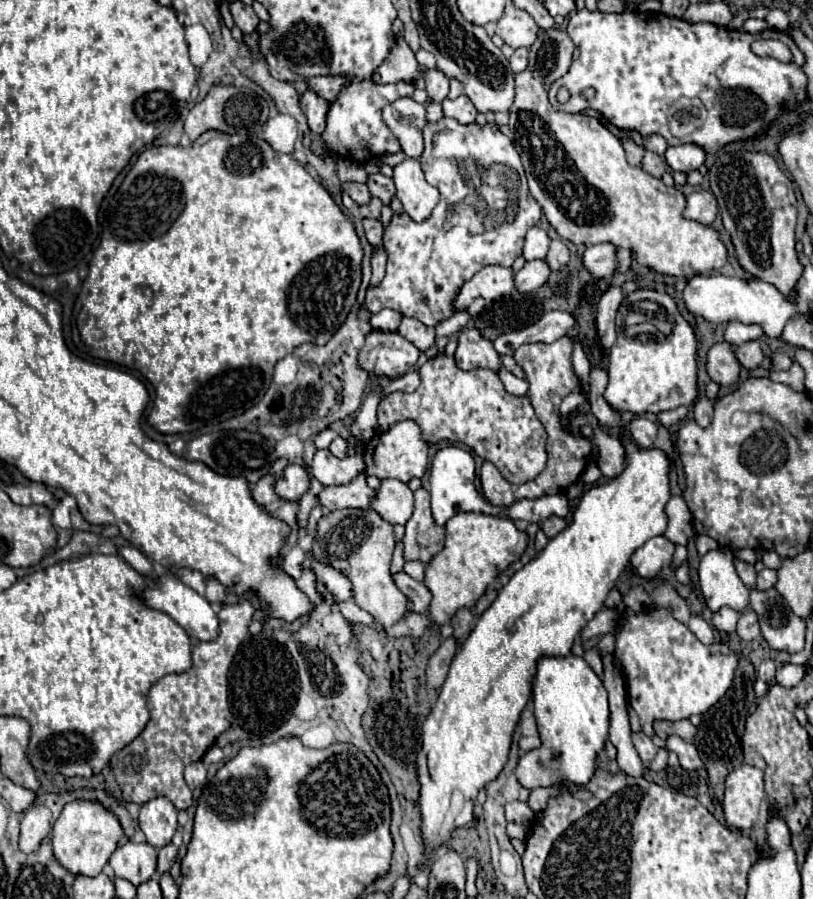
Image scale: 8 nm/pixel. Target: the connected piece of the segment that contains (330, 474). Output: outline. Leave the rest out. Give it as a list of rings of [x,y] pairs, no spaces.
[[[329,449],[317,451],[313,457],[313,477],[323,485],[347,485],[365,471],[363,453],[357,451],[353,457],[337,459]]]

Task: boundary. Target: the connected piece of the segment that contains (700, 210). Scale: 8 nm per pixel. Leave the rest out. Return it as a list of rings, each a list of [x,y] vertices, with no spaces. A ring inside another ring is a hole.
[[[695,191],[687,197],[685,213],[687,219],[693,219],[701,225],[711,225],[717,217],[717,201],[709,191]]]

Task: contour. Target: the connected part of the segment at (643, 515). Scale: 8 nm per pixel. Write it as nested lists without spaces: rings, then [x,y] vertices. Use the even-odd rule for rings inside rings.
[[[623,441],[623,447],[627,451],[625,471],[617,479],[589,489],[579,507],[573,511],[571,525],[551,539],[535,559],[523,565],[509,579],[509,583],[499,589],[497,599],[481,615],[475,629],[455,655],[437,703],[423,721],[423,751],[429,759],[429,773],[423,777],[419,773],[419,807],[427,855],[433,855],[439,845],[451,837],[453,829],[473,819],[473,803],[477,793],[503,771],[513,741],[513,731],[531,697],[539,659],[565,657],[571,653],[573,641],[603,607],[607,593],[613,589],[635,549],[639,549],[645,541],[663,535],[667,529],[665,505],[671,497],[667,457],[659,449],[641,449],[631,441]]]

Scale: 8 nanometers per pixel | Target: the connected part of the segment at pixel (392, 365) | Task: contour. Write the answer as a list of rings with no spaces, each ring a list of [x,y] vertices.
[[[371,331],[359,351],[357,365],[373,377],[401,377],[419,359],[419,349],[403,335]]]

